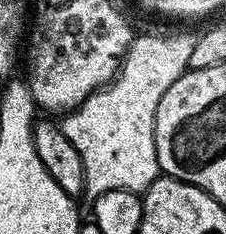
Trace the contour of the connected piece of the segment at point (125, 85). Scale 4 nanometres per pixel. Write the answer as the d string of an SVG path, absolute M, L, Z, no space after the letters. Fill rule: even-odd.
M137 34L124 55L124 66L116 78L95 91L89 102L81 103L63 116L66 137L70 137L74 149L82 156L86 169L84 190L89 196L110 193L110 189L143 193L161 174L154 141L158 101L162 101L162 93L189 70L191 52L191 42L175 47L160 35ZM120 111L129 111L132 115L120 115ZM147 111L148 115L144 115Z

